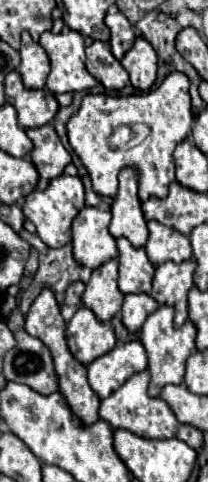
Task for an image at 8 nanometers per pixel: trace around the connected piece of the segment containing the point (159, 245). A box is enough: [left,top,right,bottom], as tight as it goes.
[146,223,192,267]

